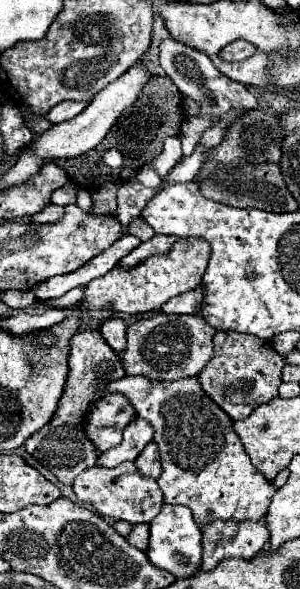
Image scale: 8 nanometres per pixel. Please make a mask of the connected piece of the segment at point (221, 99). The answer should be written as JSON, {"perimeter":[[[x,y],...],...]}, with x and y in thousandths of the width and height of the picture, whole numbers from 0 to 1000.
{"perimeter":[[[580,66],[540,70],[540,76],[533,76],[533,114],[587,141],[587,148],[600,151],[607,161],[620,161],[633,168],[653,168],[667,175],[667,182],[673,182],[660,199],[633,199],[633,205],[620,202],[607,209],[600,236],[607,236],[613,263],[643,260],[667,229],[693,216],[707,216],[713,209],[747,202],[747,195],[760,195],[773,188],[840,188],[840,185],[860,185],[860,168],[807,141],[773,138],[753,127],[740,127],[713,114],[713,107],[673,87],[647,87],[640,80],[620,80],[613,73],[593,73]]]}

